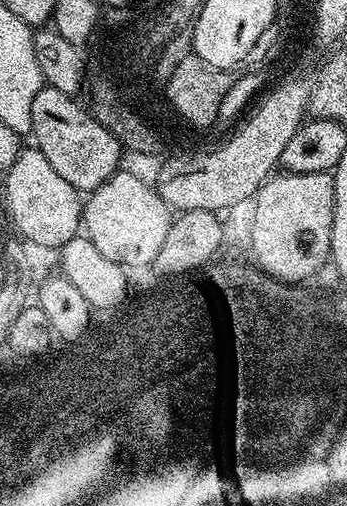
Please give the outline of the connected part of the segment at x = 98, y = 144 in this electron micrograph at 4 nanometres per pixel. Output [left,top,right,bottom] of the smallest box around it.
[31,86,124,194]

